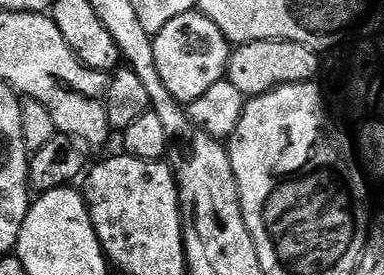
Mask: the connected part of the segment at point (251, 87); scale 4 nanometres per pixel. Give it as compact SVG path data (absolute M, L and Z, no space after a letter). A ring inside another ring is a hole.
M255 39L252 43L241 43L231 48L228 57L228 73L226 81L238 89L246 97L264 95L275 87L285 87L295 83L313 82L321 74L322 59L317 52L312 51L306 45L298 45L298 41L286 41L285 39Z

